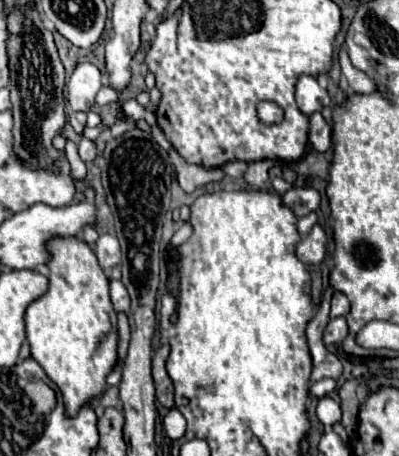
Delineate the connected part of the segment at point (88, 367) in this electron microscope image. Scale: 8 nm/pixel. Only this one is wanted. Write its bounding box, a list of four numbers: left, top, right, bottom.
[26,237,116,415]

